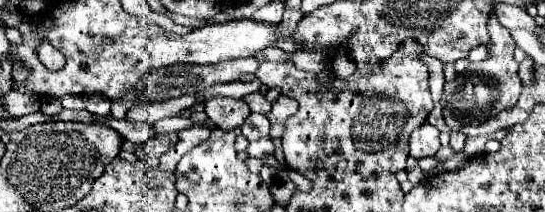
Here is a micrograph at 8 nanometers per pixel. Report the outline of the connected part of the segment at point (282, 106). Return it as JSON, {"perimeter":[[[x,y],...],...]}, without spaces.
{"perimeter":[[[281,94],[275,102],[271,112],[267,114],[269,122],[271,122],[271,138],[281,138],[283,128],[285,128],[285,120],[289,116],[293,116],[297,112],[297,102],[293,98],[287,98],[285,94]]]}

